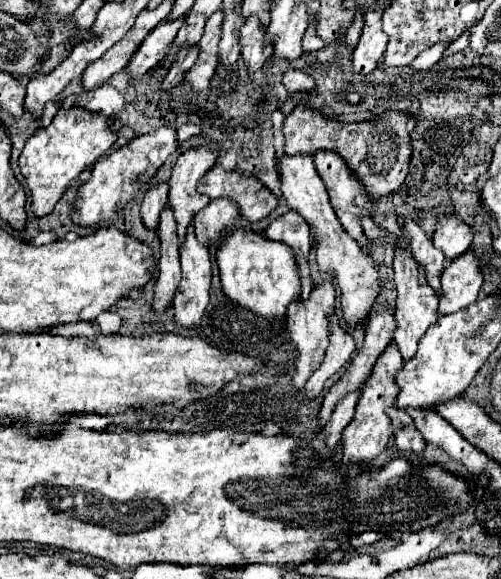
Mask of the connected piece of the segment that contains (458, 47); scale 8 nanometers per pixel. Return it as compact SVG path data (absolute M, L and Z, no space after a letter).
M466 29L458 39L454 39L450 45L448 45L448 49L444 51L444 55L442 57L448 57L448 55L454 55L454 53L458 53L458 51L462 51L462 49L466 49L468 47L468 37L470 37L470 29Z

